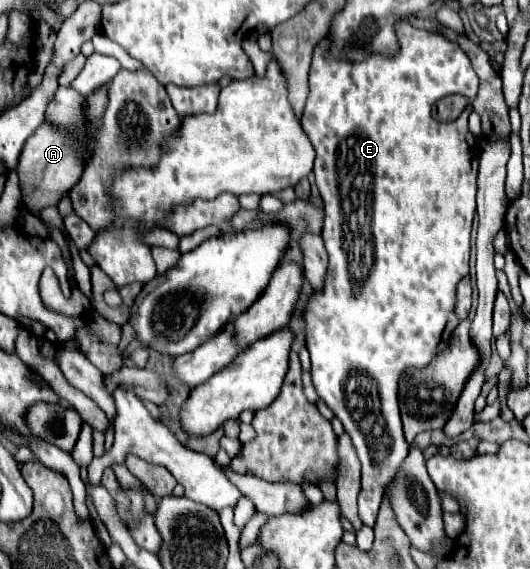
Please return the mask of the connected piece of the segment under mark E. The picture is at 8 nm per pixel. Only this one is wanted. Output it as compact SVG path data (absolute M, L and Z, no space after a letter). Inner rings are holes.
M400 22L396 26L398 40L400 40L400 52L394 58L384 58L384 56L370 56L364 62L340 62L328 54L330 38L324 38L318 48L314 50L312 58L312 68L310 68L310 96L306 100L304 116L302 116L302 128L306 136L310 138L314 150L316 150L316 162L314 162L314 174L316 174L316 184L320 190L320 196L324 200L324 228L322 228L322 238L324 246L328 250L328 270L324 276L324 286L320 290L314 290L306 310L304 310L304 324L306 324L306 348L310 352L312 360L312 382L318 392L318 396L328 404L328 408L342 420L346 432L350 434L358 458L362 462L362 490L358 496L358 514L360 520L368 526L374 526L378 508L382 502L384 486L400 466L400 462L408 456L408 444L404 442L402 434L402 422L400 422L400 410L398 410L398 380L408 368L418 368L424 370L432 362L432 358L438 354L438 344L447 342L448 337L460 323L454 312L454 302L456 302L456 284L460 278L468 276L468 258L470 258L470 228L472 228L472 218L476 212L476 174L479 168L480 146L476 138L468 130L468 114L472 112L472 104L464 108L458 120L440 124L432 118L430 108L436 100L448 96L448 94L462 94L470 102L478 94L478 76L472 70L468 56L460 46L454 42L446 40L440 34L428 32L428 30L418 30L410 26L408 22Z

